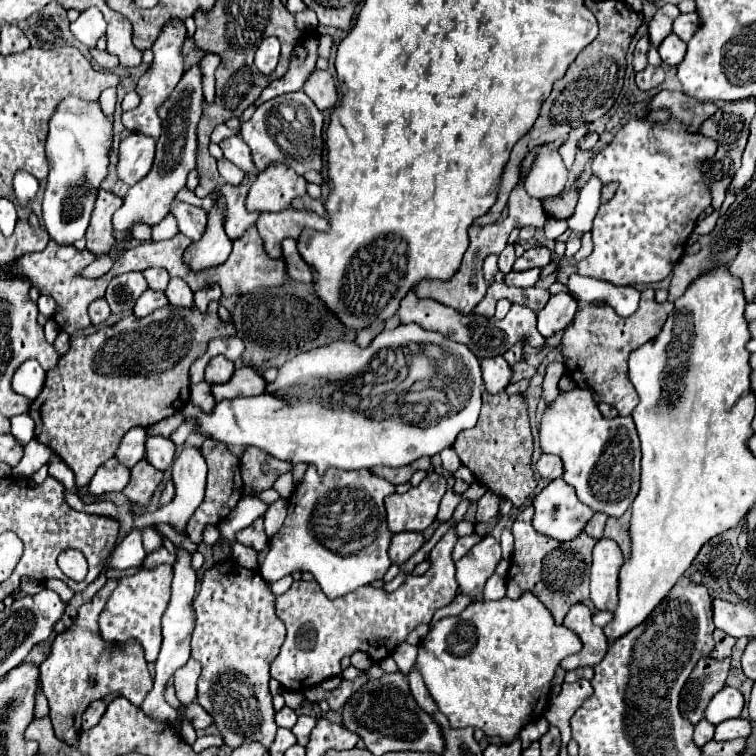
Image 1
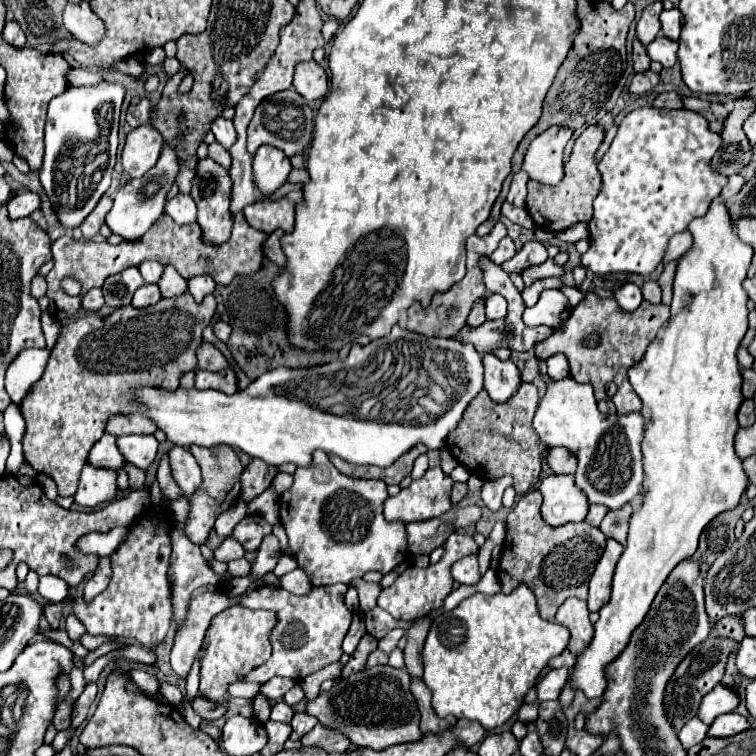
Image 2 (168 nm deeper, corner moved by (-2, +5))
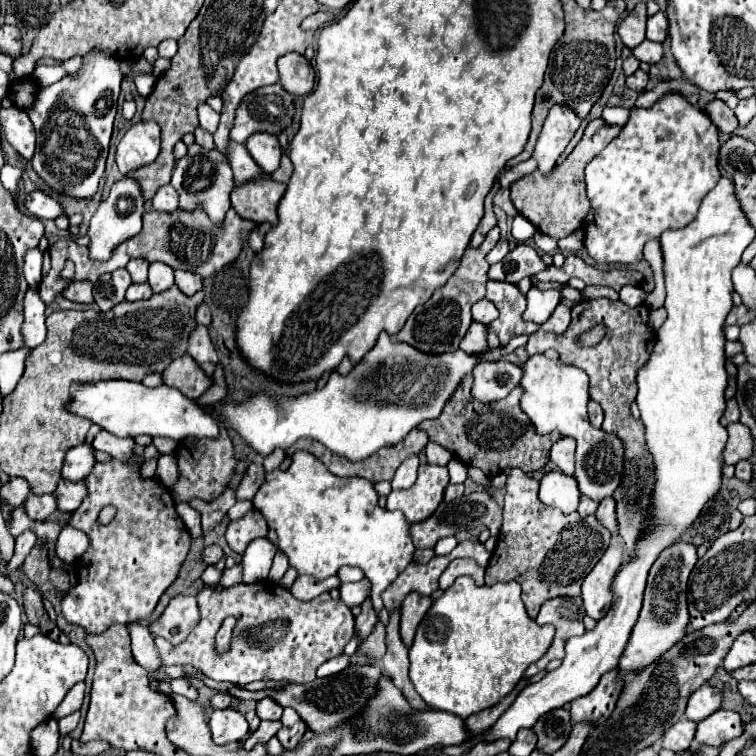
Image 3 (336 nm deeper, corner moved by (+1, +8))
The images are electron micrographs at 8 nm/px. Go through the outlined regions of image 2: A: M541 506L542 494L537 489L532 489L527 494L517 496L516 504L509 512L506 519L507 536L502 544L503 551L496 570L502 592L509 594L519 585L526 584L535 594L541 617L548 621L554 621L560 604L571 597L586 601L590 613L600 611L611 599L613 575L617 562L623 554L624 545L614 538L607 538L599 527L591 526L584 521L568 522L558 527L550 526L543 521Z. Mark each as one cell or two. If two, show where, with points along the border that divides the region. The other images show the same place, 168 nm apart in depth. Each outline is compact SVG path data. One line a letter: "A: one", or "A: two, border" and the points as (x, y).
A: two, border (608, 538), (605, 541), (598, 562), (591, 572), (586, 601)

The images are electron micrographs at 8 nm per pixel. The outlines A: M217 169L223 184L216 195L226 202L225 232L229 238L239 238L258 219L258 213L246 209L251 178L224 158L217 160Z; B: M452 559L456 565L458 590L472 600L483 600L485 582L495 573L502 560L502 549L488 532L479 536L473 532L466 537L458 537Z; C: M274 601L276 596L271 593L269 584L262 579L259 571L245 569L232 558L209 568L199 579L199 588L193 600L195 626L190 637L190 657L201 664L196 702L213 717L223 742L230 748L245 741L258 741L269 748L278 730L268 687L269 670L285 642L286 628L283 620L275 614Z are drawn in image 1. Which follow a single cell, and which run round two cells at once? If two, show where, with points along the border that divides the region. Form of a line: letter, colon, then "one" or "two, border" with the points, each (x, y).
A: two, border (244, 174), (238, 184), (223, 183)
B: two, border (482, 536), (469, 550), (455, 562)
C: one

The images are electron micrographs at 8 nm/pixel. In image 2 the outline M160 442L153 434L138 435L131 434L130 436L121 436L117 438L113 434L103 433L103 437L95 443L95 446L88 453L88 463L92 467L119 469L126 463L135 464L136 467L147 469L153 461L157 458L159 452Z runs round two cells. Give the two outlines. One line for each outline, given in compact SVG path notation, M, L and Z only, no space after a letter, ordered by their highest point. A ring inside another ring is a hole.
M103 433L103 437L95 443L88 453L88 463L92 467L119 469L126 464L124 456L121 455L119 447L116 447L117 436Z
M153 434L121 436L116 439L116 447L119 447L121 455L126 463L135 464L136 467L147 469L157 458L160 442Z

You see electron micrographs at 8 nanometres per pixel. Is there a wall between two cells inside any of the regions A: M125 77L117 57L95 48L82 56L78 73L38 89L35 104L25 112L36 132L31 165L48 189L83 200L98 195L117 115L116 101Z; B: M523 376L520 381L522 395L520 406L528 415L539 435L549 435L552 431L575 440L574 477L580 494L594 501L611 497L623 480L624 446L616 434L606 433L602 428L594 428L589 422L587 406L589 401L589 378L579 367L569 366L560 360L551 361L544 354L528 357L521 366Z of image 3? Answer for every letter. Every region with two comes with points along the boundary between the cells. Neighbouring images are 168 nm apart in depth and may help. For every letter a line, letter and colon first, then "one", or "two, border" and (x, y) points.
A: one
B: one

